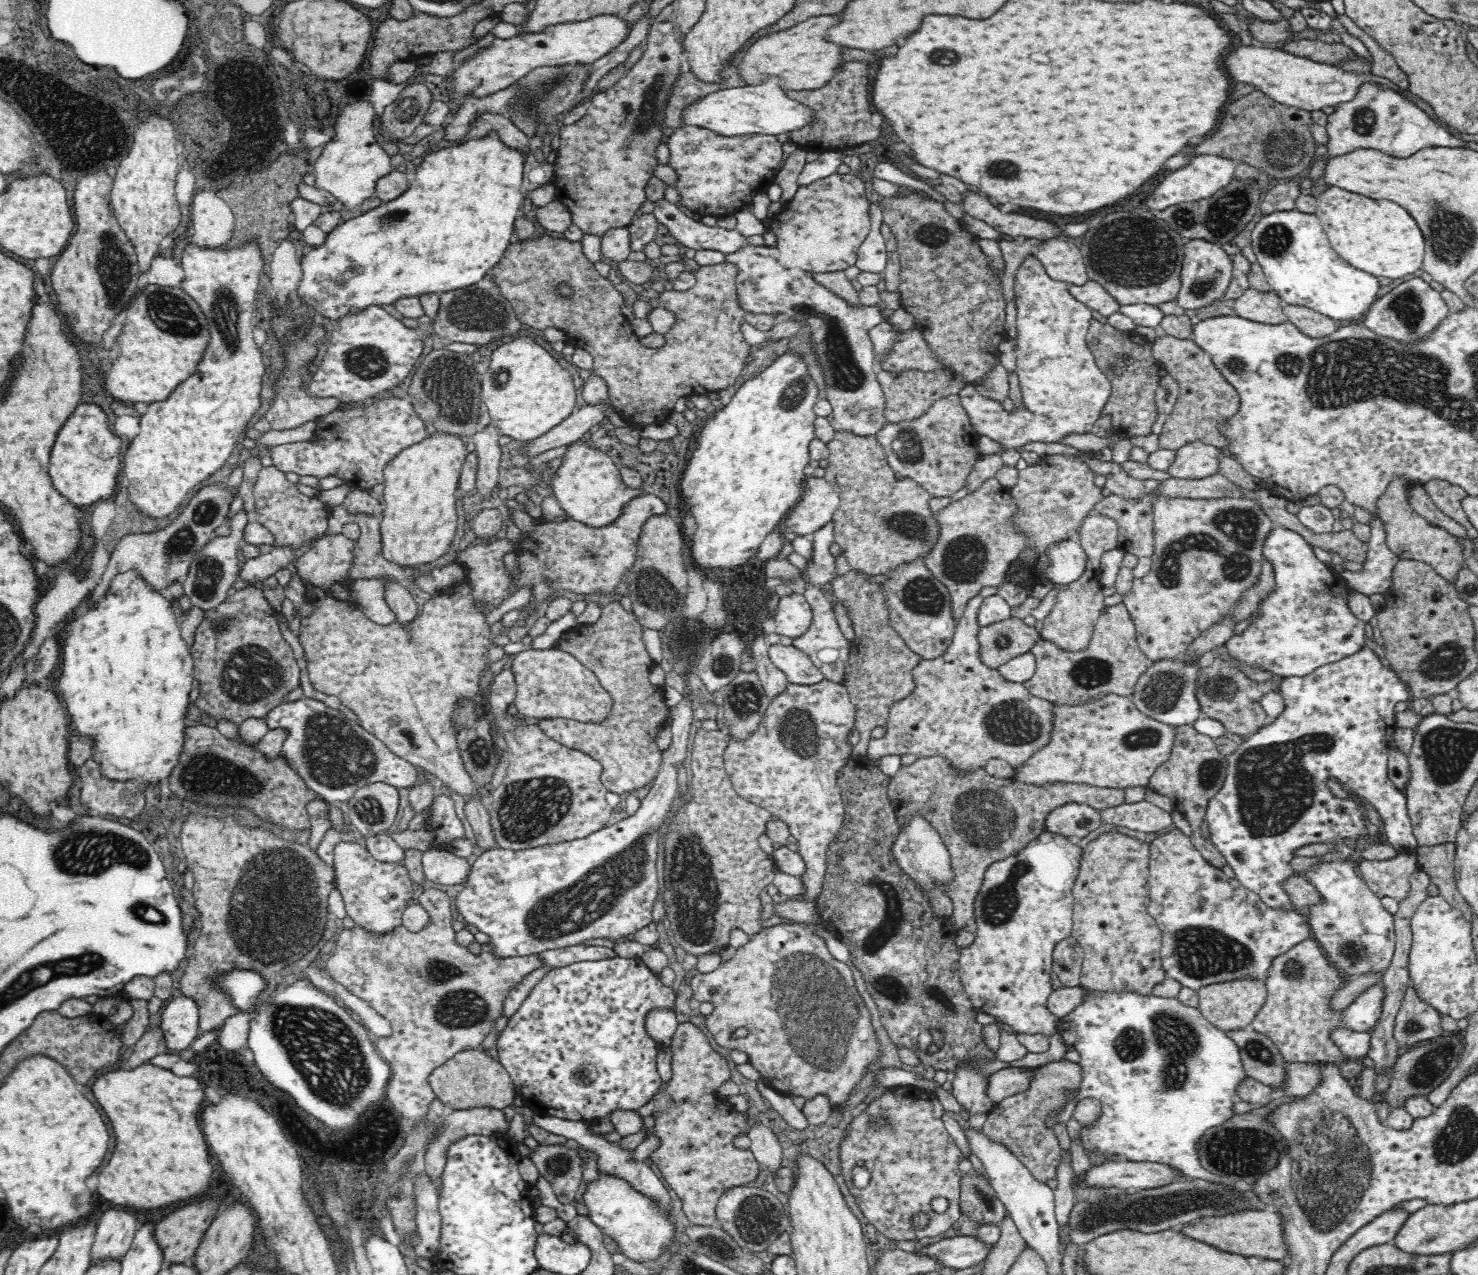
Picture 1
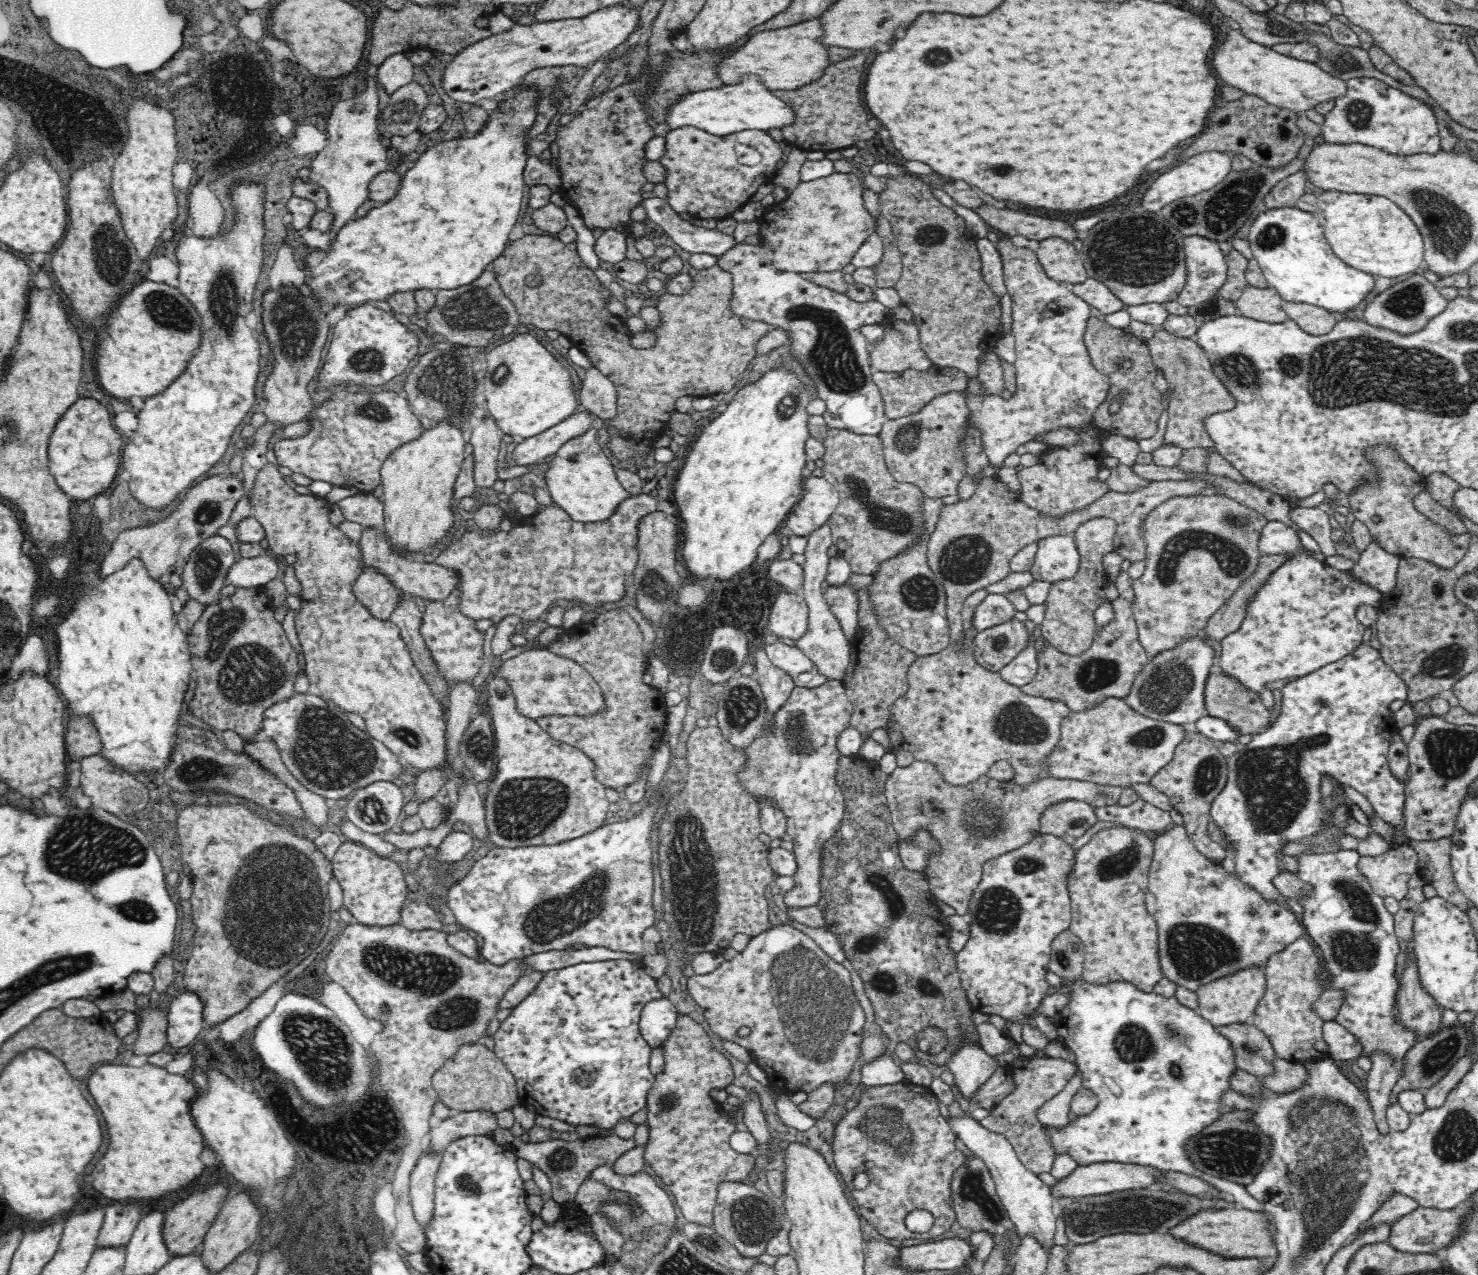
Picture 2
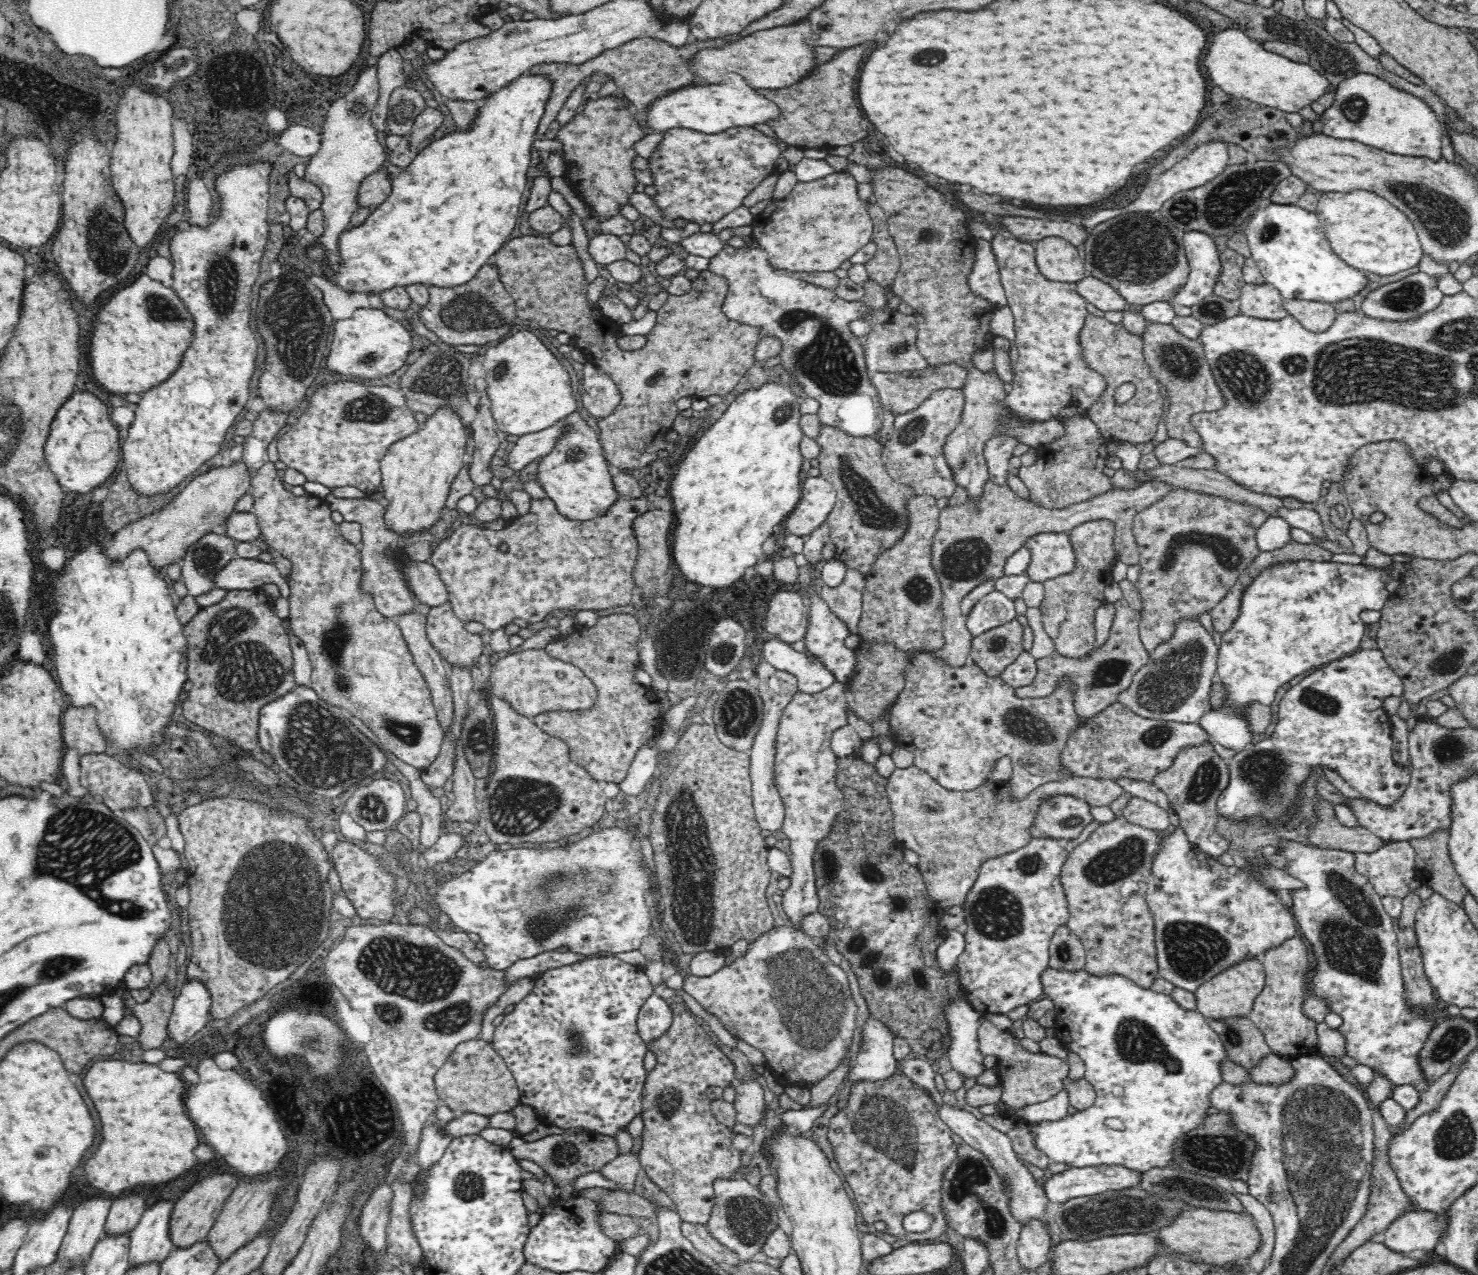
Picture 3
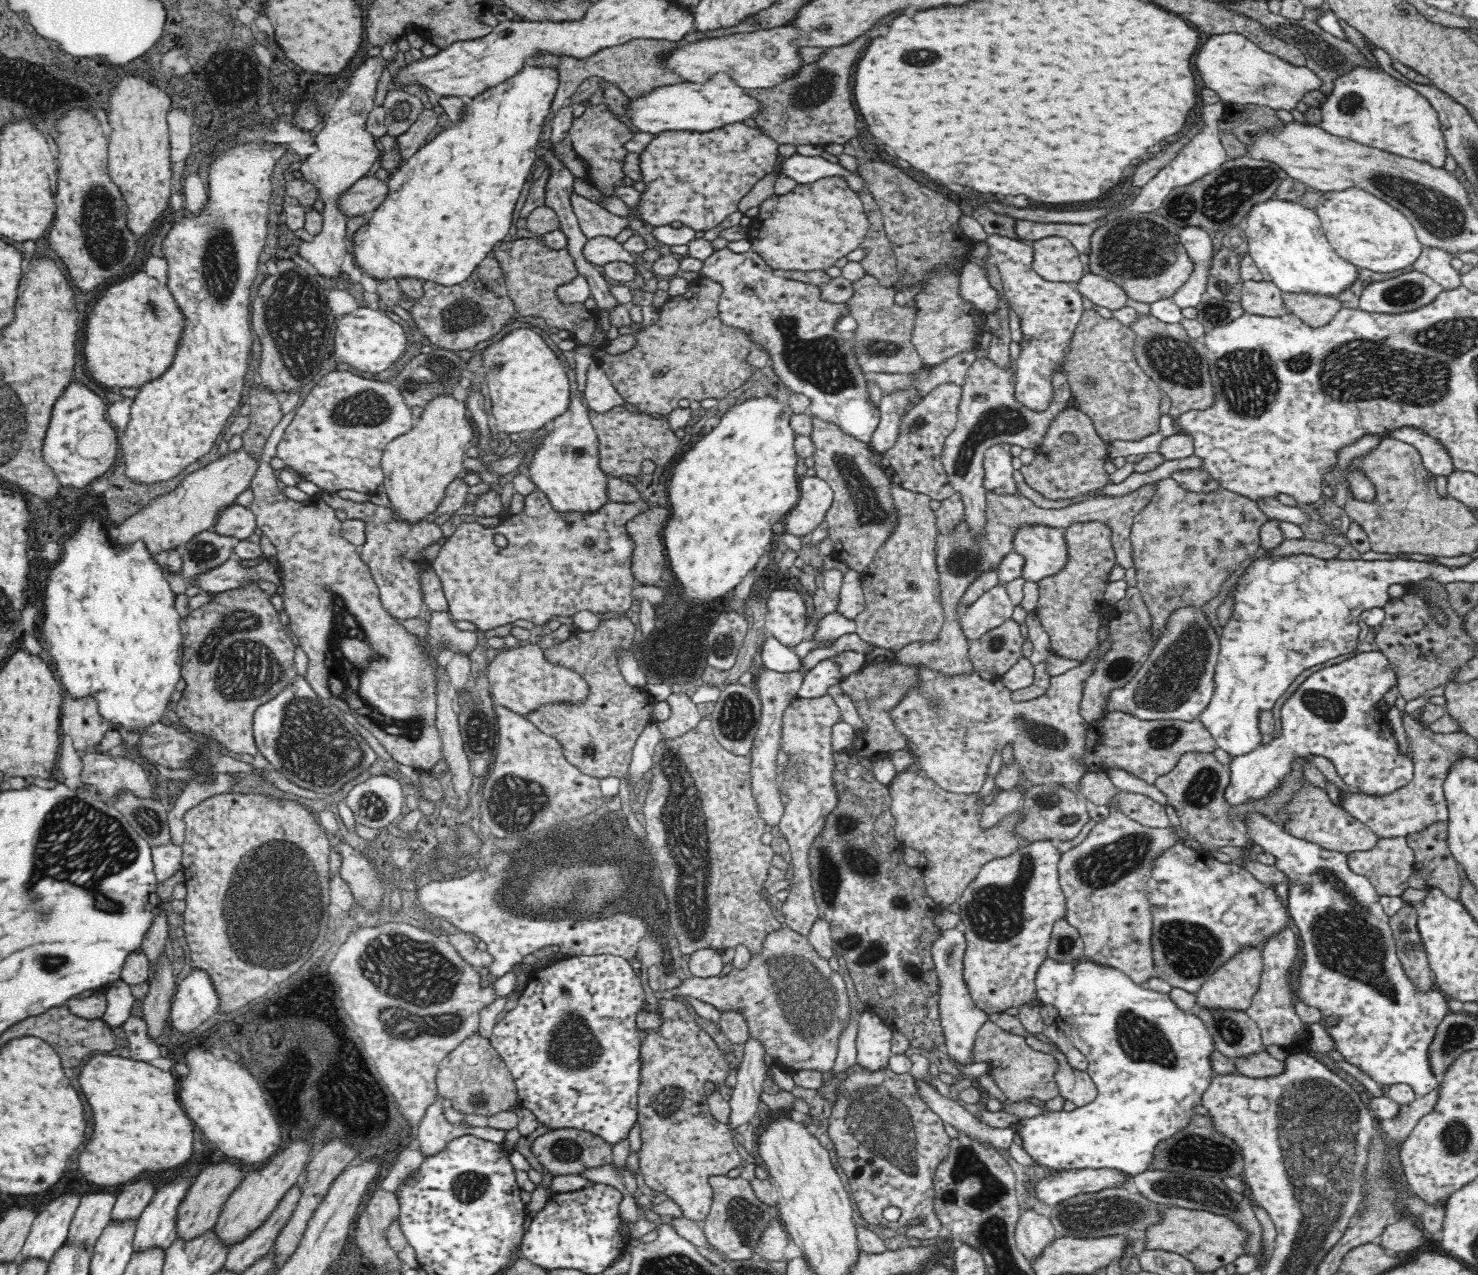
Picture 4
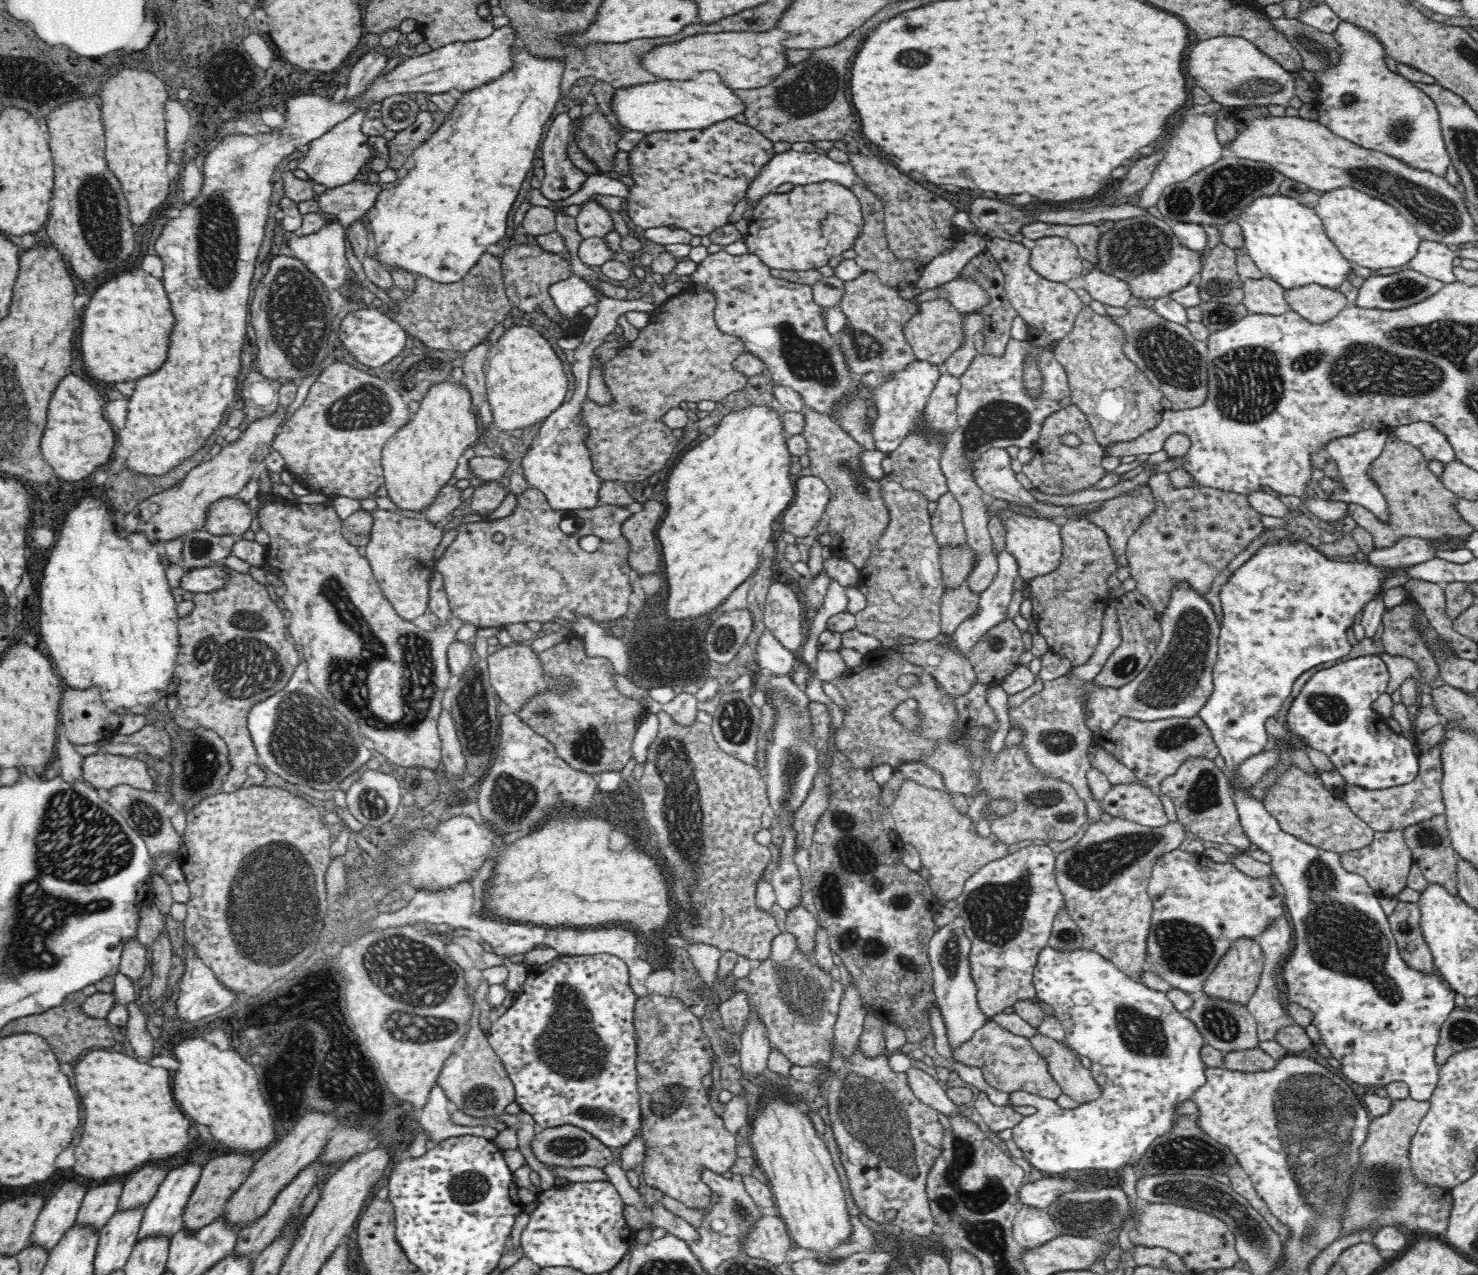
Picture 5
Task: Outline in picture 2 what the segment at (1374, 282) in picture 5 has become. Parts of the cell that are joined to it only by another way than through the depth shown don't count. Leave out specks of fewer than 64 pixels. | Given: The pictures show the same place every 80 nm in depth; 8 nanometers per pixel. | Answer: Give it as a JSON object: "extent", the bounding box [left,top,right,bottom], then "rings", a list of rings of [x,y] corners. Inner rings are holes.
{"extent":[1364,274,1446,334],"rings":[[[1414,274],[1375,295],[1364,308],[1364,320],[1372,326],[1410,334],[1423,328],[1424,322],[1442,312],[1446,308],[1446,302],[1446,298],[1434,283],[1422,274]]]}

